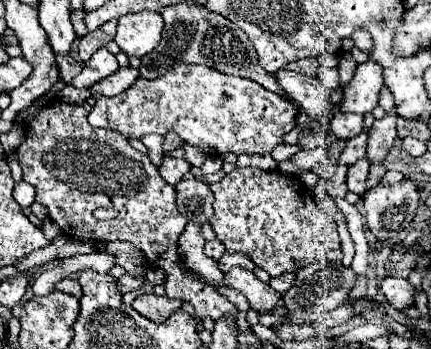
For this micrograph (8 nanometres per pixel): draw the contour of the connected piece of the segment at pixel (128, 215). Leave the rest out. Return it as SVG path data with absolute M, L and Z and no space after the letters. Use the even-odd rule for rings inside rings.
M55 99L49 105L45 105L31 121L27 121L25 141L17 149L17 161L23 169L23 181L35 187L35 201L45 205L51 221L55 221L71 237L77 237L81 241L99 241L99 243L109 243L109 241L133 243L137 249L143 251L151 267L159 267L165 271L167 297L191 303L195 311L199 313L199 317L211 315L213 319L221 319L221 317L237 319L239 309L235 303L231 303L215 287L207 287L205 283L193 279L181 269L177 239L187 225L187 217L183 217L175 207L175 189L163 183L159 169L151 163L151 159L141 155L137 149L133 149L129 141L123 141L119 133L111 129L91 127L87 121L89 111L91 111L91 105L87 101L79 105L69 105L61 99ZM97 207L113 207L119 211L119 215L111 221L97 221L93 217L93 211Z

